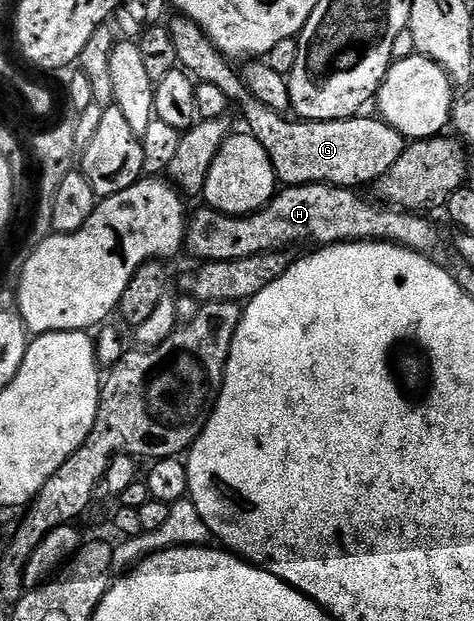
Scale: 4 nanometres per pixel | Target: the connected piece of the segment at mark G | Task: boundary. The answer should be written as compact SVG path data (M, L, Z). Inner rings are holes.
M176 16L168 24L176 48L178 64L199 83L216 86L240 106L249 135L266 150L274 166L277 181L285 187L304 184L332 184L353 190L371 185L381 178L407 147L406 138L383 119L367 116L342 120L301 121L288 119L270 110L249 91L243 77L232 68L233 63L213 46L205 32L188 17Z

